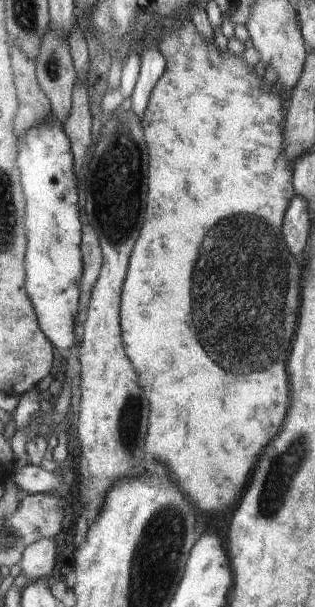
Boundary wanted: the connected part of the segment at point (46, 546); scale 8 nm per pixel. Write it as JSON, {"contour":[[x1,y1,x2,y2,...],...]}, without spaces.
{"contour":[[40,538,24,548,20,563,29,581,55,576,56,546,55,538]]}

